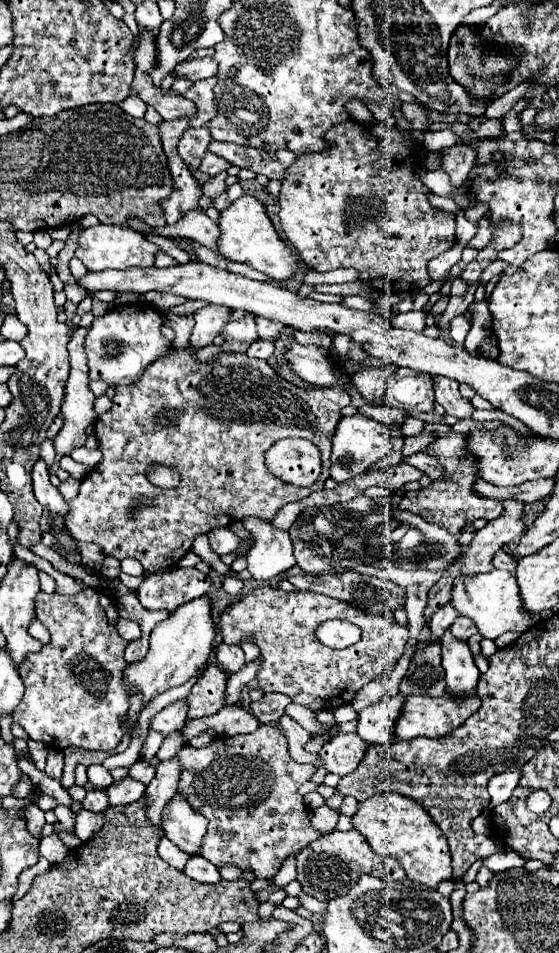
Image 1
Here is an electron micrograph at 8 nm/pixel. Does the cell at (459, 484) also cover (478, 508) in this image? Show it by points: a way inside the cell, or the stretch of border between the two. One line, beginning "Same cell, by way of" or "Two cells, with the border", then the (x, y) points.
Same cell, by way of (465, 498)

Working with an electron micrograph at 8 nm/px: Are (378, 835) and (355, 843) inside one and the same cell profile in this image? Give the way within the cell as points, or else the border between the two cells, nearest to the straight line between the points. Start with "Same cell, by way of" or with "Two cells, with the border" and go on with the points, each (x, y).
Two cells, with the border (353, 828), (365, 836), (370, 848), (377, 855), (395, 858), (405, 870), (406, 878)

